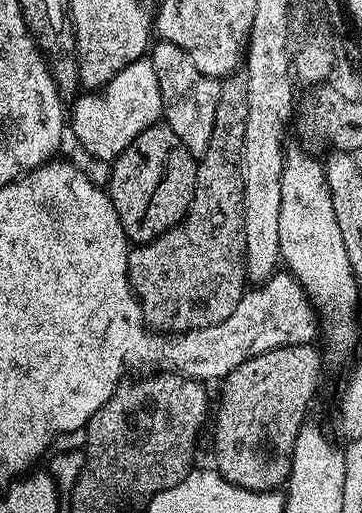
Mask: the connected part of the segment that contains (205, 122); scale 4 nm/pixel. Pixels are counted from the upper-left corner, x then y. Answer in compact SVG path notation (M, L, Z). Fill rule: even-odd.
M157 41L152 44L151 58L155 77L159 77L159 93L163 97L161 113L166 127L175 129L175 137L187 145L194 157L199 157L211 145L211 129L215 129L215 109L221 100L221 83L210 75L199 73L195 61L179 49L179 45Z

